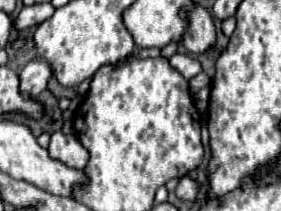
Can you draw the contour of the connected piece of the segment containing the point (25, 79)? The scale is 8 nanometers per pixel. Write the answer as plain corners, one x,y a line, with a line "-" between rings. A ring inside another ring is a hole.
34,59
34,61
26,63
24,69
20,71
20,93
36,97
38,93
42,93
46,89
50,75
52,75
50,65
46,61

